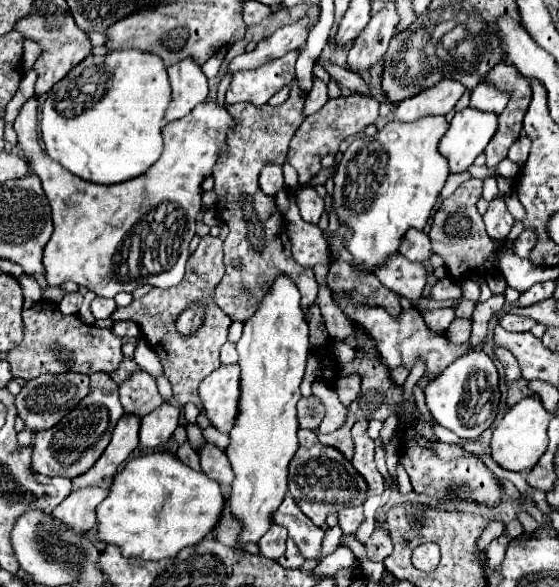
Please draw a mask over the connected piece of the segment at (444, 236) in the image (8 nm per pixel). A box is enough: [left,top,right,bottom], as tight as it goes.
[430,179,502,281]

